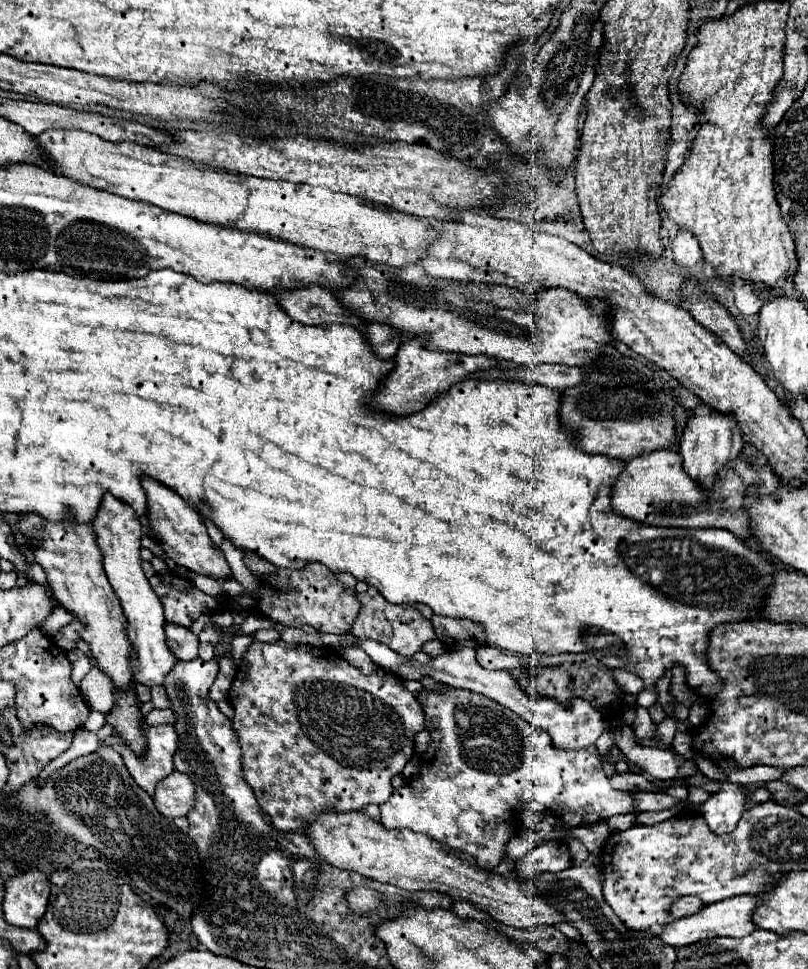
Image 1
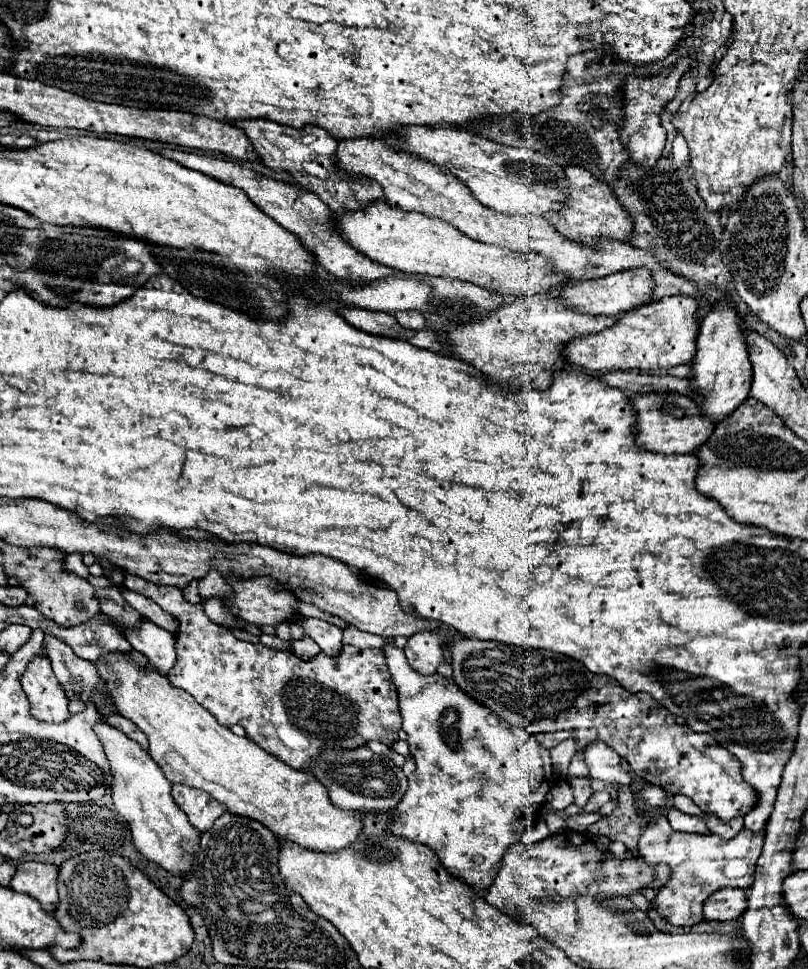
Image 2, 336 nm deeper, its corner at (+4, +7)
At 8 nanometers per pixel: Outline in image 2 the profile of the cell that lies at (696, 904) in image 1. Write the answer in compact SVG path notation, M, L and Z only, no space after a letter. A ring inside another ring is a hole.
M723 889L703 903L703 917L707 921L733 921L747 909L747 895L739 889Z

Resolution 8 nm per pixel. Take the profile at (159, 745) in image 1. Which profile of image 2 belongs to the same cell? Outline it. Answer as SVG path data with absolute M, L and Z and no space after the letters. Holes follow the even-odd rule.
M143 621L139 629L125 629L127 641L147 657L147 661L161 673L163 677L169 675L169 671L177 663L175 653L175 635L157 627L151 621Z

